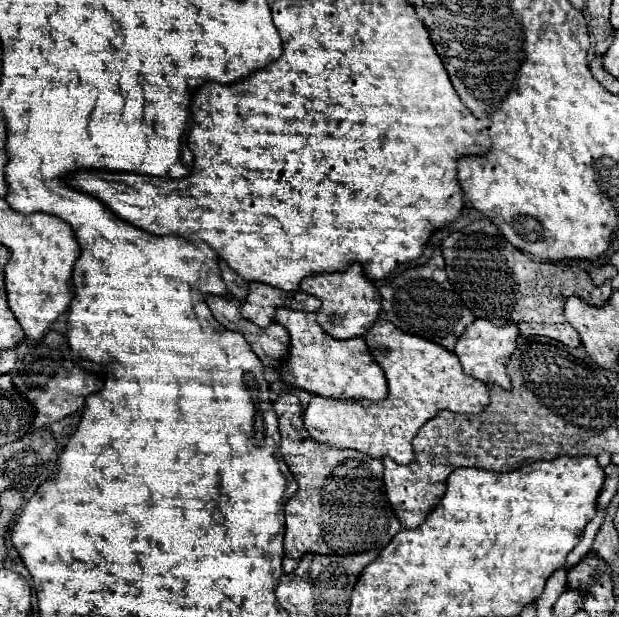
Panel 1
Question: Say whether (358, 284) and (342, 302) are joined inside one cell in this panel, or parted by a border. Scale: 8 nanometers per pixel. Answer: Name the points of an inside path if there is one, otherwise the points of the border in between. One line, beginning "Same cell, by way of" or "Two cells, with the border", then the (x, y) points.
Same cell, by way of (347, 297)

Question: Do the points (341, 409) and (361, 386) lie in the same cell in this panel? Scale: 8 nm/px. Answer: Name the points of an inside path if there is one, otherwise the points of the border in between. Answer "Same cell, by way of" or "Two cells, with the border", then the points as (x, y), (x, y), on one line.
Two cells, with the border (313, 395), (373, 401), (382, 401), (386, 398), (388, 395), (388, 385), (384, 371), (372, 358), (370, 352), (368, 352), (364, 337)

